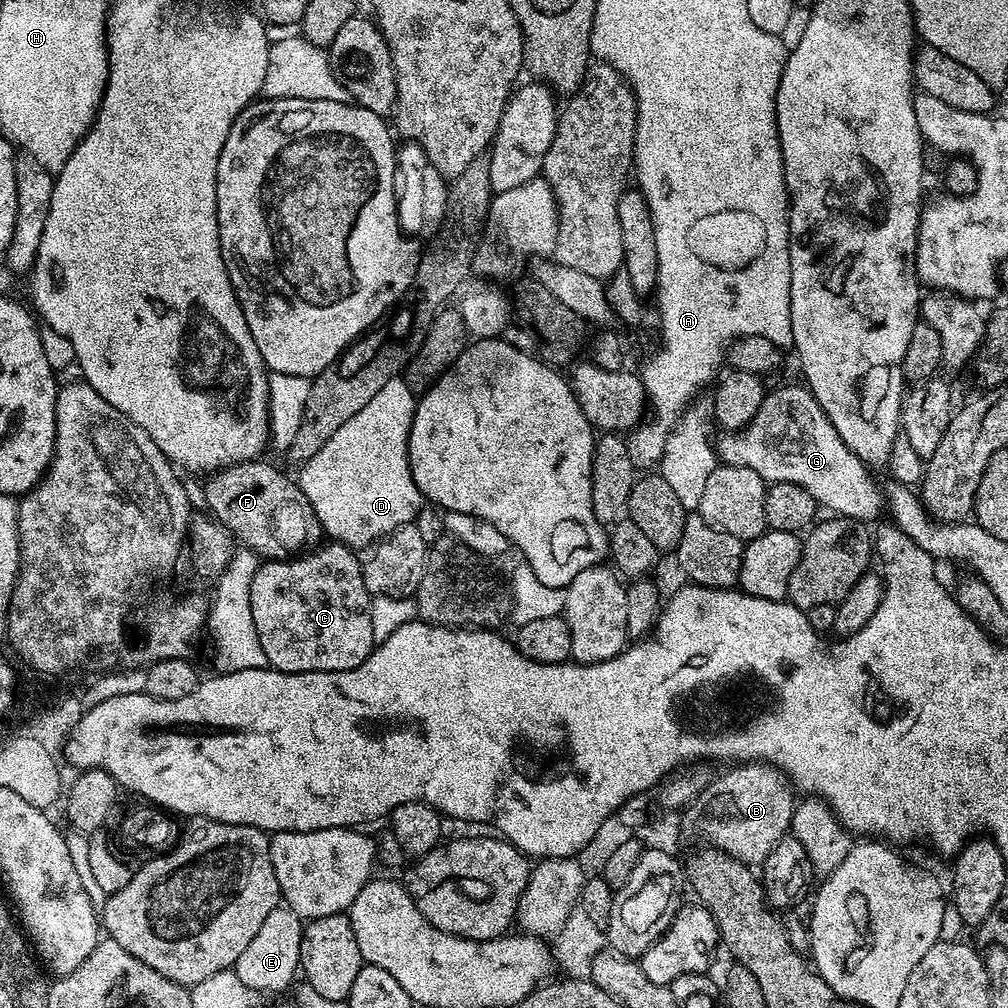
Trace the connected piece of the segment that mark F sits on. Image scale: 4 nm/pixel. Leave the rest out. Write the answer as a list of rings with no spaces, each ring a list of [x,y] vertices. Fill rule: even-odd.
[[[264,458],[221,468],[220,471],[211,473],[205,480],[208,480],[204,484],[204,500],[209,508],[207,511],[217,524],[222,525],[245,549],[256,553],[258,557],[264,560],[286,560],[303,553],[309,545],[316,546],[321,543],[320,523],[306,494],[302,494],[299,483],[293,477],[291,480],[290,477],[283,476],[274,465],[267,464]]]

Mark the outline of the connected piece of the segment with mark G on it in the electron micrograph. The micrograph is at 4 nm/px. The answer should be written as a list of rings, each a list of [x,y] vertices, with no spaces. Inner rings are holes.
[[[803,383],[774,389],[742,429],[725,431],[722,436],[714,445],[723,463],[746,466],[765,482],[794,482],[809,492],[821,509],[829,508],[829,513],[861,522],[881,519],[884,496],[875,478],[868,476],[869,465],[862,463],[838,436],[838,430]]]

